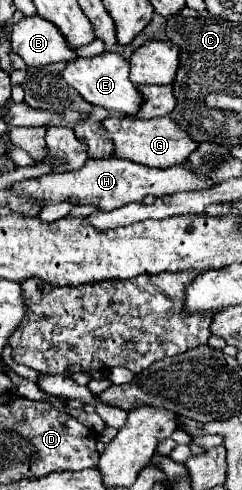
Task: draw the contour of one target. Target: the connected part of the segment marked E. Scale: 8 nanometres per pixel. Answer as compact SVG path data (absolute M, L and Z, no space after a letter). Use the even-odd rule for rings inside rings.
M104 52L104 54L94 56L94 58L78 58L74 62L68 62L68 66L62 72L64 80L86 102L90 102L94 106L102 106L102 108L112 110L112 112L120 112L120 114L132 116L142 106L142 94L138 92L138 86L134 86L130 82L128 74L130 74L128 60L124 60L120 54L114 54L114 52Z

